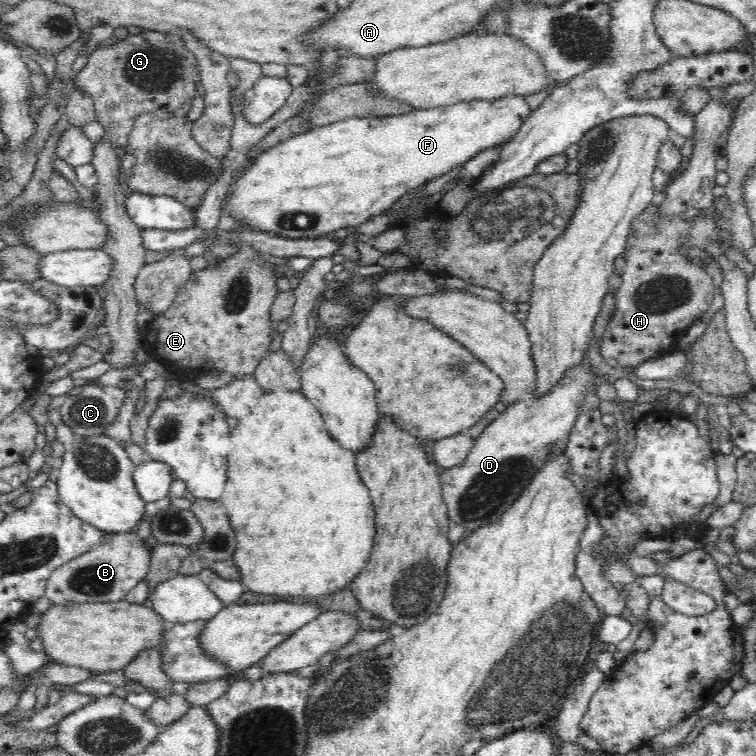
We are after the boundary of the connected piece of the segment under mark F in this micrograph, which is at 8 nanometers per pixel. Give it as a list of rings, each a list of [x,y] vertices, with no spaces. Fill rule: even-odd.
[[[522,96],[472,100],[450,107],[416,110],[394,117],[350,118],[313,128],[258,154],[238,171],[238,179],[223,207],[228,216],[250,229],[287,239],[328,236],[339,229],[355,230],[372,216],[384,214],[402,195],[450,170],[468,164],[486,148],[506,146],[520,132],[532,109]]]

